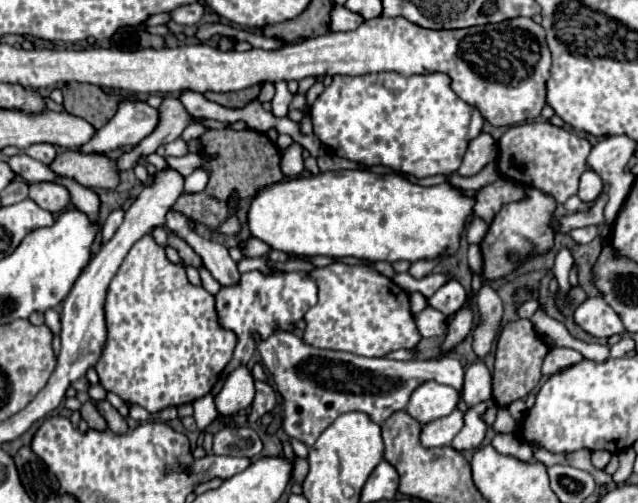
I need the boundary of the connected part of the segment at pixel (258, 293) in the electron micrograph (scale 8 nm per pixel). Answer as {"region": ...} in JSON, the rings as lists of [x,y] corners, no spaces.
{"region":[[[249,271],[243,273],[237,283],[229,287],[221,287],[219,293],[215,295],[215,311],[219,317],[219,325],[237,335],[237,347],[231,363],[225,367],[225,375],[231,373],[235,367],[249,363],[249,359],[257,349],[257,339],[269,339],[273,331],[293,331],[295,325],[305,317],[305,311],[309,311],[315,303],[317,303],[317,283],[309,277],[309,271],[279,271],[279,273]]]}

